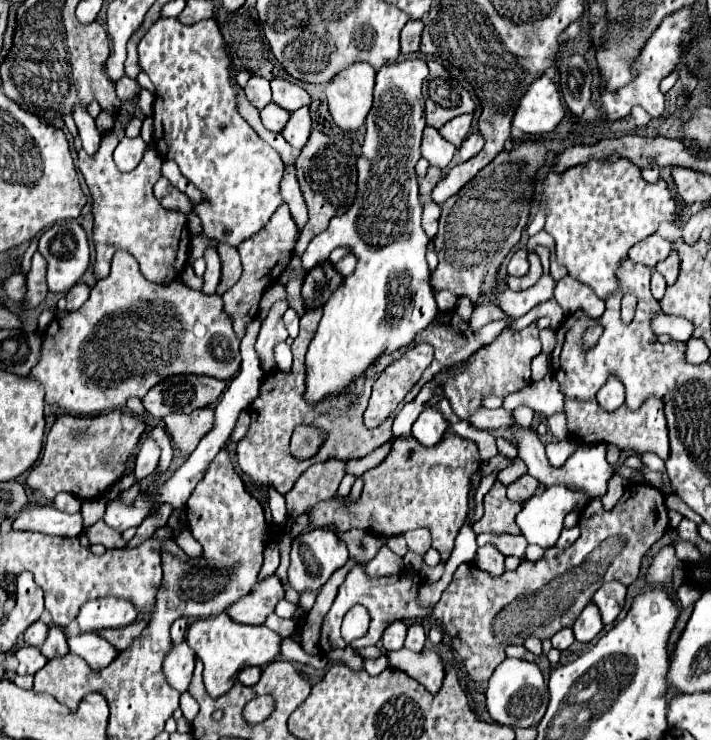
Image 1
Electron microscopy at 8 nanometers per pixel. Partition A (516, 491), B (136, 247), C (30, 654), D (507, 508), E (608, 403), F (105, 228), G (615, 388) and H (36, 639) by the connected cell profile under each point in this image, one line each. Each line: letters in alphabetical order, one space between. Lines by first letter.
A
B F
C
D
E G
H

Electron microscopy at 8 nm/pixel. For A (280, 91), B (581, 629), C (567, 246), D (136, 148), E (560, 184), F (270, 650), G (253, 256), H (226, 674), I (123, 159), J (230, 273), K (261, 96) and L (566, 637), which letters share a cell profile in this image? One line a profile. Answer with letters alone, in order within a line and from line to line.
A
B
C E
D I
F H
G
J
K
L

